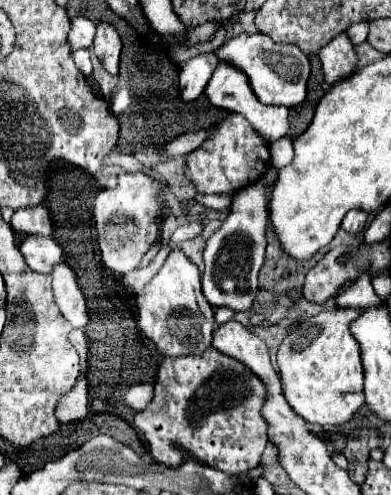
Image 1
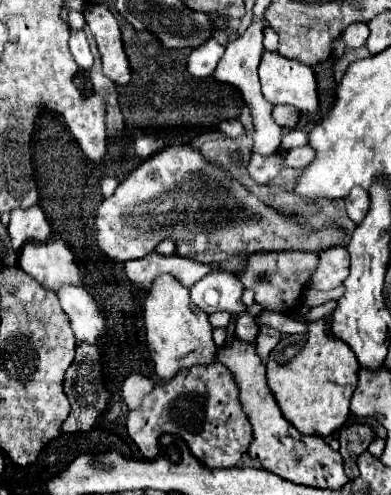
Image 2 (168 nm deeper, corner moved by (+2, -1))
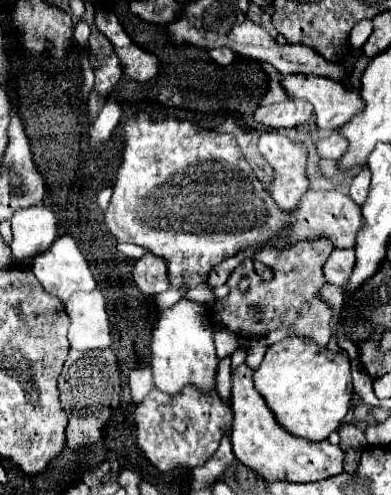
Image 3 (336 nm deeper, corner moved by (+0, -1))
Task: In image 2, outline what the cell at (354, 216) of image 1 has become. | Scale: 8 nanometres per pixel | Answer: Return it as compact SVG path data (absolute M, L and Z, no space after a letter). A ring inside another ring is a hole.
M352 188L350 190L350 196L346 196L346 212L348 212L348 218L358 224L366 216L368 204L370 204L368 192L364 188Z

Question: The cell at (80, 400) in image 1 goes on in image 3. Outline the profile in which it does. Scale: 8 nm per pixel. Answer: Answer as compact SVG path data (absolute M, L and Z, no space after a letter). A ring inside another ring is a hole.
M70 350L64 370L58 378L58 390L62 406L70 418L66 428L66 442L72 448L88 448L102 438L102 426L118 406L120 394L120 372L116 354L106 350Z

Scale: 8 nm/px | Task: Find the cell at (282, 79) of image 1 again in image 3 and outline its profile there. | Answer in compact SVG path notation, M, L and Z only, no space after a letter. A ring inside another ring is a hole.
M286 74L280 84L290 98L308 100L314 106L320 130L336 130L360 112L360 96L356 96L356 90L346 90L330 78Z

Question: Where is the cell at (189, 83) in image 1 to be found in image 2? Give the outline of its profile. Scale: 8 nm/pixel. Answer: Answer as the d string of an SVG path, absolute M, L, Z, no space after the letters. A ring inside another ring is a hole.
M214 38L208 44L202 44L202 48L196 48L188 58L188 72L196 78L210 76L214 68L218 66L220 58L224 54L224 46L220 46Z

